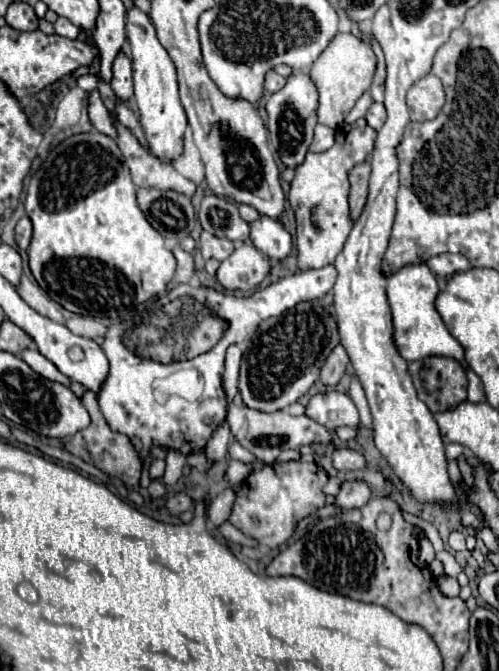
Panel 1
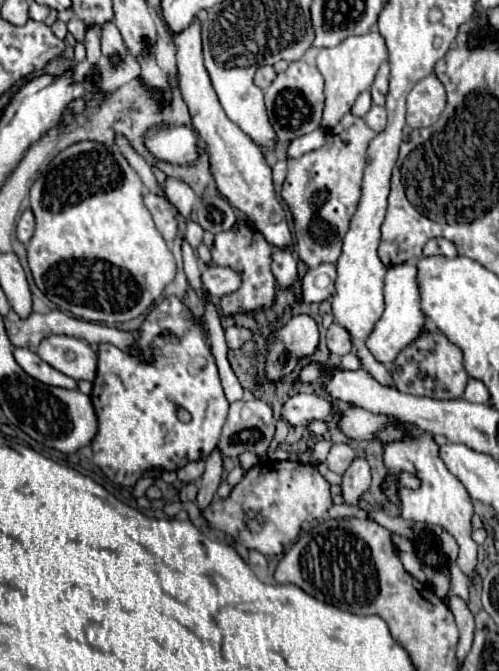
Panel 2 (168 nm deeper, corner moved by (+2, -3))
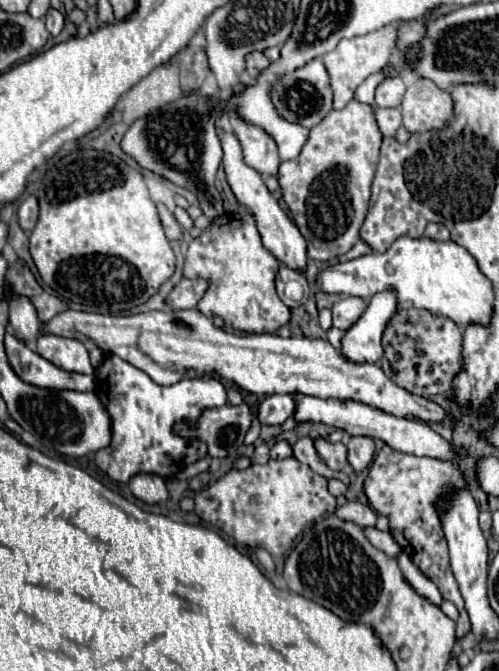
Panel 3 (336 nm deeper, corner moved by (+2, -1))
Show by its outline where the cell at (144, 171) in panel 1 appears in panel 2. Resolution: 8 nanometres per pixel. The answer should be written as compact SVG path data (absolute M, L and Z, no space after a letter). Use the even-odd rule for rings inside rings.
M168 177L168 179L162 183L162 189L164 189L166 199L178 209L178 213L188 219L190 213L192 213L192 205L194 205L194 201L198 199L196 193L192 191L192 187L186 185L186 183L180 181L180 179Z

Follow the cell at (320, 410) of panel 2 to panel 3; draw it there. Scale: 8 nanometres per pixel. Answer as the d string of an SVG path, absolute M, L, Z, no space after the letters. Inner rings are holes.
M268 395L258 405L258 419L262 425L282 425L288 417L292 417L292 409L296 403L292 395Z

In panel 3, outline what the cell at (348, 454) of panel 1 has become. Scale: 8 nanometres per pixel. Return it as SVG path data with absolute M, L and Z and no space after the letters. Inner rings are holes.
M324 437L314 439L314 447L322 461L332 469L332 471L342 471L346 467L346 447L342 443L330 443Z

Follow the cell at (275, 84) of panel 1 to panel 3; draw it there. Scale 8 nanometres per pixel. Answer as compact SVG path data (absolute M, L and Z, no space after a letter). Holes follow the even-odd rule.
M252 51L252 53L246 55L246 73L248 73L250 77L256 77L262 69L268 67L268 63L270 63L270 61L264 57L264 53Z

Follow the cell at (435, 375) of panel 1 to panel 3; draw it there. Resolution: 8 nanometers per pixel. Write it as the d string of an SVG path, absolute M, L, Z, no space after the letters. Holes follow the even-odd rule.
M398 309L382 335L384 355L380 367L386 377L398 387L420 395L430 397L438 393L448 393L452 389L452 377L460 369L460 341L462 333L458 325L440 315L432 315L426 309Z

